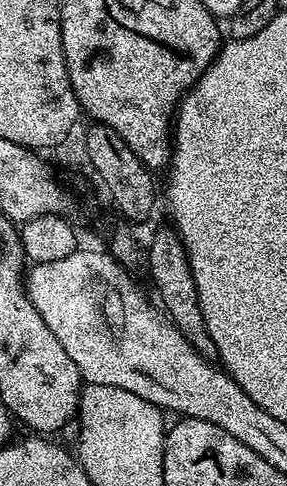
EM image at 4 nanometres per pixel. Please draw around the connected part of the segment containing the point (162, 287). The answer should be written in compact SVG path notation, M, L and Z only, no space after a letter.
M170 228L163 229L151 241L151 246L145 249L145 265L151 276L151 285L159 296L158 304L167 320L172 321L181 331L181 335L206 361L219 361L219 352L213 343L213 335L209 335L209 327L201 315L201 303L197 299L197 287L193 283L193 271L189 267L189 258L183 247L183 242Z

